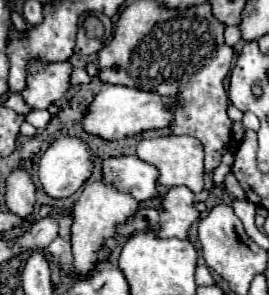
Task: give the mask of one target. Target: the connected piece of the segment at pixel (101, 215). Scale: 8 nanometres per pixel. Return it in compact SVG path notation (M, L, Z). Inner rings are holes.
M92 182L84 186L82 194L76 200L74 206L74 224L72 224L72 236L74 240L74 264L82 268L82 272L90 272L90 264L94 264L94 256L98 256L98 248L106 242L106 238L114 236L114 226L128 216L132 216L140 208L138 200L134 200L128 194L120 194L116 188L106 186L102 182Z

